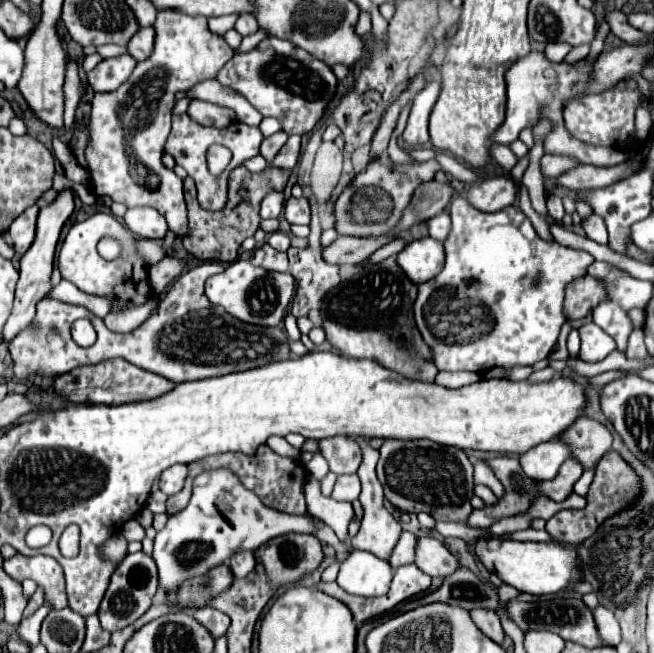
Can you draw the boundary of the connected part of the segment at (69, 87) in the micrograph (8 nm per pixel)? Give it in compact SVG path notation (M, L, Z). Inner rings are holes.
M68 61L68 71L66 71L66 83L64 83L64 97L66 97L66 111L64 111L64 127L74 125L74 111L80 103L82 97L82 87L80 87L80 77L78 77L78 65L74 61Z

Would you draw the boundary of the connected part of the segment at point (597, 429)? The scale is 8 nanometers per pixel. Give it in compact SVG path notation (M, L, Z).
M580 417L562 433L562 439L570 445L572 457L578 457L584 467L594 467L598 459L608 451L612 443L612 433L598 421Z

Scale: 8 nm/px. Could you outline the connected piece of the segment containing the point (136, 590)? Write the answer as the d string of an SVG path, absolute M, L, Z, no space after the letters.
M144 551L126 555L126 559L116 567L116 571L110 579L110 585L106 589L106 595L100 603L98 619L100 619L102 627L106 631L114 633L114 631L120 631L120 629L132 625L136 619L140 619L150 609L156 587L158 587L158 577L156 577L154 559L150 555L146 555Z

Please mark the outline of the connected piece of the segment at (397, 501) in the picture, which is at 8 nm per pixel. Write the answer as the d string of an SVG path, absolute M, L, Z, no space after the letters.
M386 439L380 447L376 475L384 487L384 497L404 513L426 511L436 521L466 521L466 515L472 511L472 463L456 447L444 447L428 439Z

